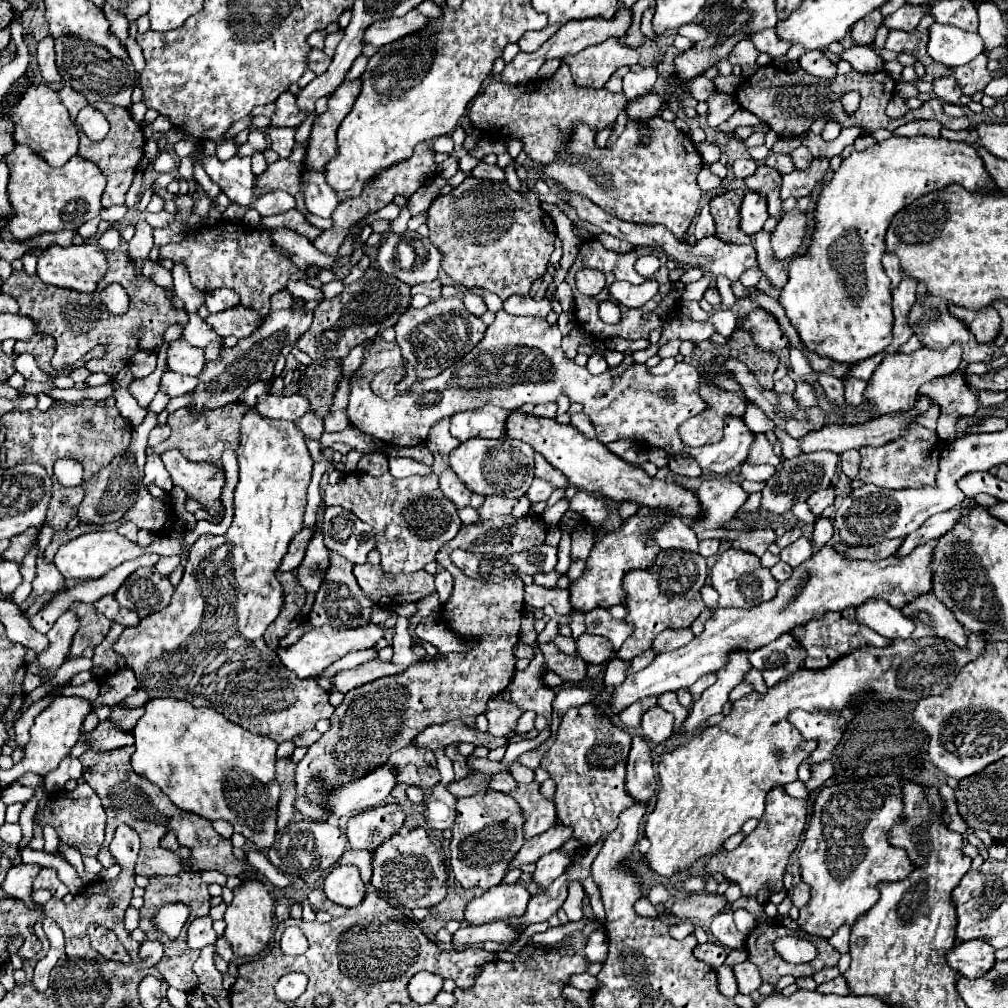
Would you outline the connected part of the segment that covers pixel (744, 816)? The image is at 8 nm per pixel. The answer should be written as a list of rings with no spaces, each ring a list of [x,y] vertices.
[[[971,633],[965,647],[945,643],[943,639],[893,641],[883,649],[871,647],[871,649],[859,649],[859,653],[849,653],[847,657],[835,661],[835,665],[829,665],[827,669],[799,669],[779,685],[771,687],[767,695],[753,691],[743,699],[735,701],[731,713],[725,715],[719,725],[705,727],[687,745],[681,745],[663,755],[659,763],[661,789],[657,793],[657,805],[653,813],[649,813],[645,825],[645,835],[651,841],[651,847],[645,853],[645,861],[659,875],[671,877],[673,873],[693,865],[699,857],[715,853],[725,843],[725,839],[741,831],[747,819],[751,817],[759,819],[763,815],[767,793],[775,785],[785,785],[795,781],[799,763],[805,757],[809,757],[811,751],[817,749],[817,743],[813,739],[801,737],[801,733],[787,721],[789,711],[801,707],[811,713],[841,713],[843,709],[847,709],[847,705],[851,705],[851,701],[857,701],[859,695],[863,697],[863,693],[871,693],[871,697],[877,697],[879,701],[889,701],[889,699],[919,701],[927,695],[939,695],[947,689],[947,685],[951,685],[959,669],[969,661],[975,661],[975,657],[983,653],[983,649],[985,649],[983,633]]]

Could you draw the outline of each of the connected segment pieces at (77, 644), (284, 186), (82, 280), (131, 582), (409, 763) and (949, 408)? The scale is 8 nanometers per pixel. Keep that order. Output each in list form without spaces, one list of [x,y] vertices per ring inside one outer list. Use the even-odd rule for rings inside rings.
[[[83,601],[71,603],[71,611],[79,617],[79,629],[73,637],[69,659],[81,657],[83,649],[89,645],[97,647],[111,627],[111,621],[103,617],[103,613],[99,613],[91,603],[83,603]]]
[[[297,143],[287,159],[279,159],[267,167],[265,173],[259,175],[255,185],[259,191],[281,189],[289,195],[299,193],[299,165],[303,165],[307,157],[307,143]]]
[[[83,243],[83,245],[71,245],[71,247],[59,247],[51,245],[45,249],[37,263],[37,275],[43,283],[75,289],[81,293],[93,293],[97,289],[97,281],[107,273],[107,257],[105,251],[97,243]]]
[[[155,567],[137,569],[123,581],[123,585],[113,593],[117,603],[127,609],[135,609],[139,617],[147,617],[163,607],[167,607],[173,593],[173,585],[167,577],[159,575]]]
[[[413,743],[407,745],[405,749],[393,753],[387,759],[387,765],[391,765],[391,769],[395,769],[399,783],[415,785],[421,789],[431,789],[441,781],[435,755],[431,751],[413,747]]]
[[[951,373],[947,377],[939,377],[933,383],[923,385],[921,393],[927,393],[931,399],[939,401],[939,405],[941,405],[941,409],[945,413],[939,419],[941,429],[937,429],[937,433],[939,433],[939,437],[943,441],[951,441],[953,439],[953,423],[955,423],[955,417],[959,417],[959,415],[973,415],[977,411],[977,405],[979,405],[977,403],[977,395],[971,391],[971,387],[967,387],[967,383],[965,383],[965,379],[963,379],[961,373]]]

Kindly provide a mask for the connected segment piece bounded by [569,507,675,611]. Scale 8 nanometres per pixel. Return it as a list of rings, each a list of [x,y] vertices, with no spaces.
[[[641,507],[633,517],[629,517],[617,531],[609,531],[603,535],[601,541],[597,541],[589,553],[589,559],[585,563],[585,571],[581,579],[571,583],[571,605],[581,611],[591,611],[595,607],[611,607],[619,605],[625,599],[625,591],[621,589],[621,581],[625,573],[631,569],[645,569],[655,563],[657,553],[661,547],[653,541],[653,533],[669,523],[675,515],[669,515],[667,511],[651,509],[651,507]]]

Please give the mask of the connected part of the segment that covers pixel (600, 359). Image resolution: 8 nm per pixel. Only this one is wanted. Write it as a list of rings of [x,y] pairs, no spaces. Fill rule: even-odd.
[[[591,355],[587,361],[587,369],[589,369],[589,373],[599,375],[599,373],[603,373],[603,369],[609,369],[609,365],[603,355]]]

